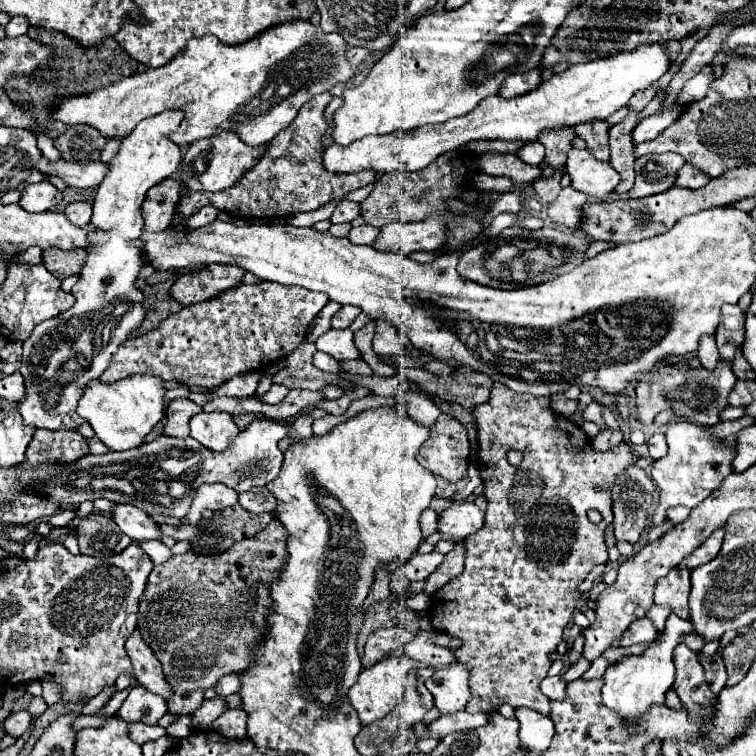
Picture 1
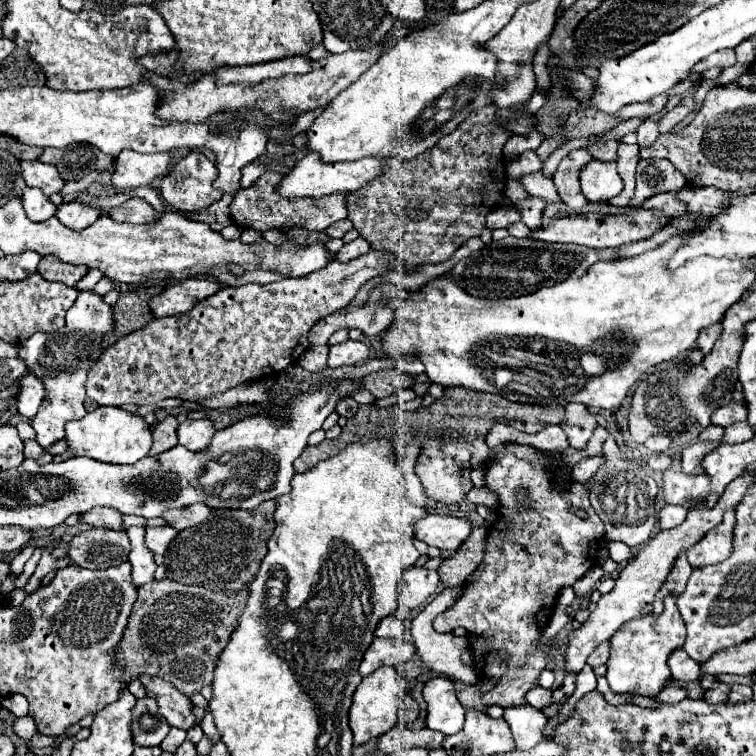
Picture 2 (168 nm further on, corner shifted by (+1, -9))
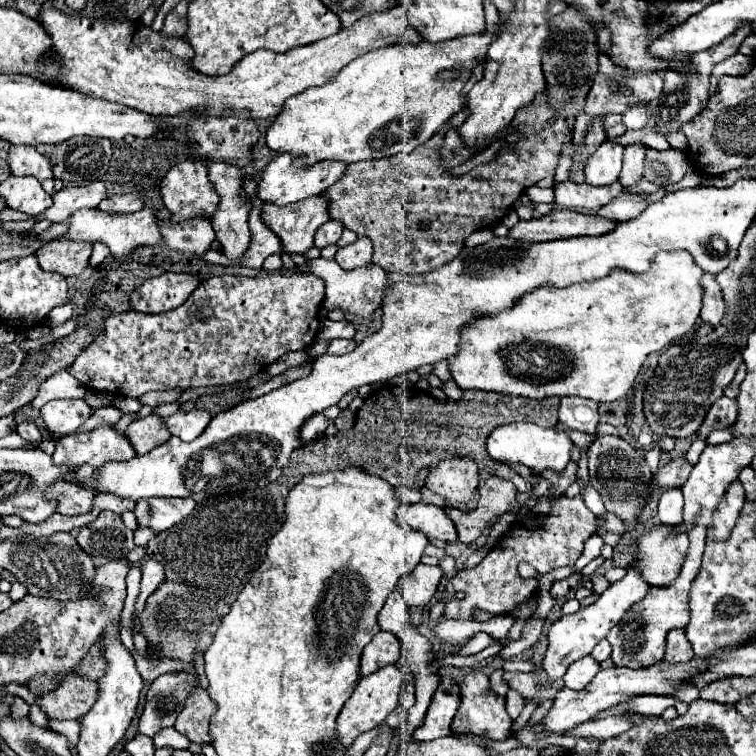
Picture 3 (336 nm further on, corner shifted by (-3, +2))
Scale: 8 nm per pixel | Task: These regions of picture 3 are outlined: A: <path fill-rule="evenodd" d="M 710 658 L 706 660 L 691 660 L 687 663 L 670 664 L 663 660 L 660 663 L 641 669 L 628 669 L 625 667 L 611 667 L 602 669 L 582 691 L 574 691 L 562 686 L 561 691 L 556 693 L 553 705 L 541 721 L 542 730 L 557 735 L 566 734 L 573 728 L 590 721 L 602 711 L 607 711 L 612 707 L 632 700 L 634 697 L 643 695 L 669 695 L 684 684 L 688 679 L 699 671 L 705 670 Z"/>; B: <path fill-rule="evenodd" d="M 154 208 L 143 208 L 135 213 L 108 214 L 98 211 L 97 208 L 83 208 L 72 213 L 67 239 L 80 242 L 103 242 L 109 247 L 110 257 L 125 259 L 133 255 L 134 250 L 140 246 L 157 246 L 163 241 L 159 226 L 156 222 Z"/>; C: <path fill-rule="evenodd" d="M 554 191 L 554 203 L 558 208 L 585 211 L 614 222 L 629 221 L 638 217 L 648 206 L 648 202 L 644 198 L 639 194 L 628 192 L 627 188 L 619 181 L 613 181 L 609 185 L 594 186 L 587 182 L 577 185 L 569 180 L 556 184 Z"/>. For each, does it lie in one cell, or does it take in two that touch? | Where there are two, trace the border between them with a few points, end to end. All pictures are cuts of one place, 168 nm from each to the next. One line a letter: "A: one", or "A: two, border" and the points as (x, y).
A: one
B: one
C: two, border (626, 191), (617, 194), (596, 213)

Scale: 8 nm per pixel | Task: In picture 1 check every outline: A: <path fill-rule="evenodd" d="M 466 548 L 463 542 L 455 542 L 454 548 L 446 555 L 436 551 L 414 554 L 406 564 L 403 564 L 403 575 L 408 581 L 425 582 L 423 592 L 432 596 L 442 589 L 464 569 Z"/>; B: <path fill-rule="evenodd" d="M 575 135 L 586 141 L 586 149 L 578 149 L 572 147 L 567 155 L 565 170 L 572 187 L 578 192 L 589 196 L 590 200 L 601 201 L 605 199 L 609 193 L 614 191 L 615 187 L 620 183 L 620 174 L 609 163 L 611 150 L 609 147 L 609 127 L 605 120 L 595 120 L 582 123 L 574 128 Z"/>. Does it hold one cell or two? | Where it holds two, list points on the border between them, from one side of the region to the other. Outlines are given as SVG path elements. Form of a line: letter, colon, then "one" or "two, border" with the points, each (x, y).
A: two, border (443, 555), (441, 562), (425, 581)
B: two, border (587, 147), (598, 159), (608, 161)

